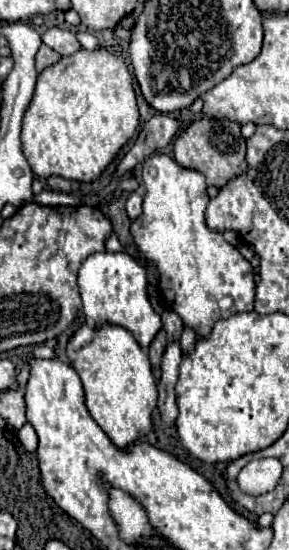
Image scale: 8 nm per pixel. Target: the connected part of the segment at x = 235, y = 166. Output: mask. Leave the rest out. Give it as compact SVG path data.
M200 118L194 120L174 140L174 158L184 168L194 168L206 176L210 186L222 188L230 178L246 170L246 140L240 134L240 124L228 118Z

